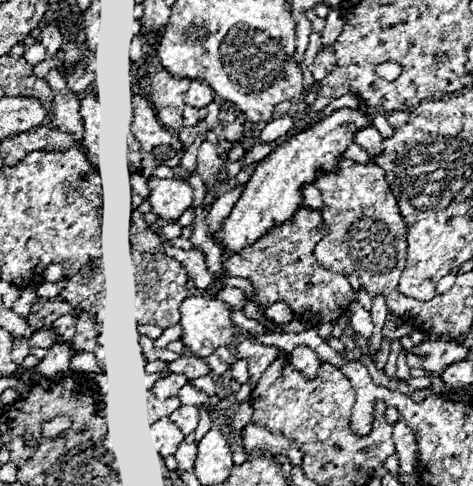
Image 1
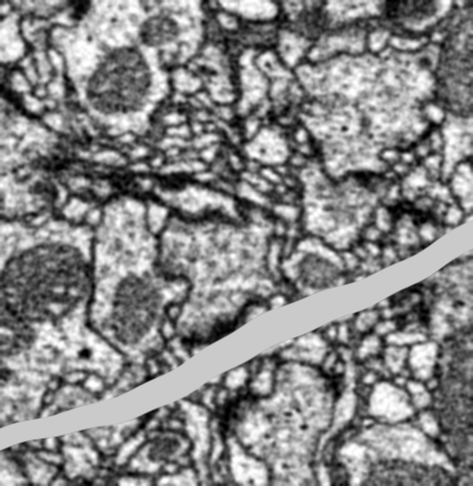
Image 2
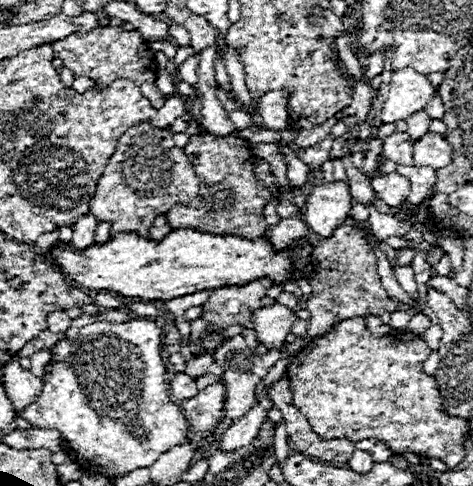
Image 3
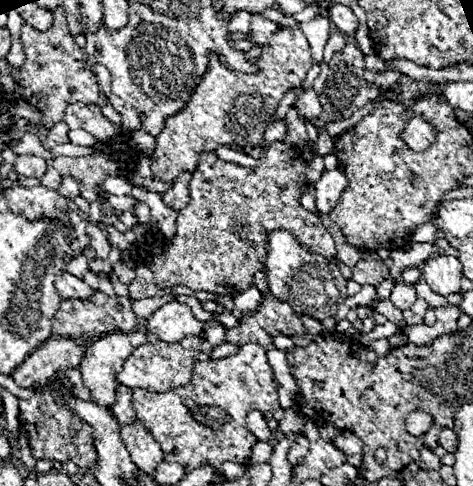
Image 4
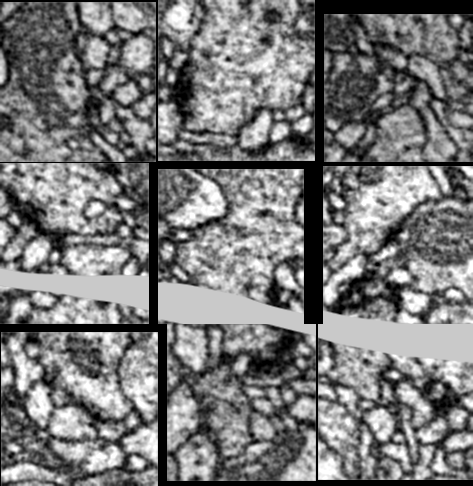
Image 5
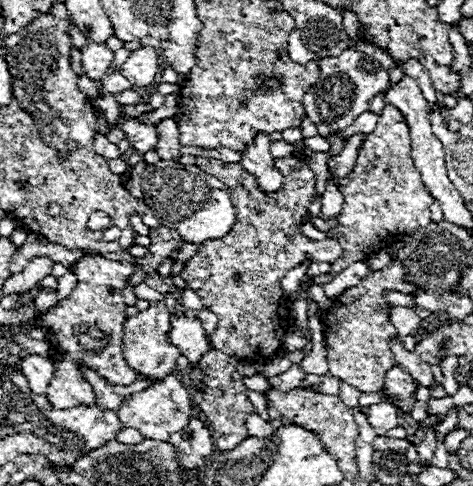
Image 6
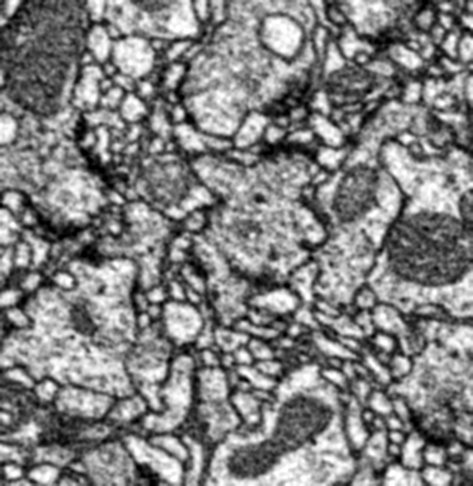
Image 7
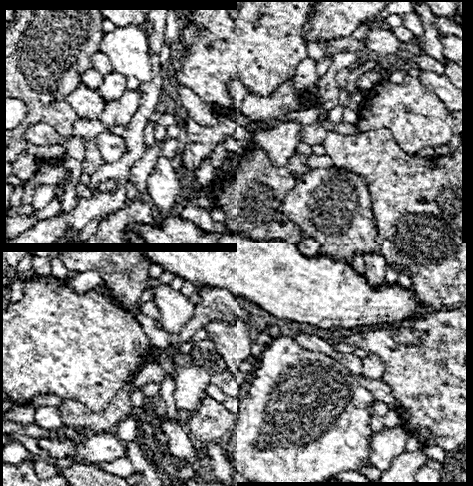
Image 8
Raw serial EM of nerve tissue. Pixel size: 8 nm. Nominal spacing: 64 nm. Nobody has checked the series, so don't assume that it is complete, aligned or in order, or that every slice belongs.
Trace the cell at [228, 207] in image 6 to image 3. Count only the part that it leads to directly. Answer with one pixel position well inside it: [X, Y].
[328, 205]

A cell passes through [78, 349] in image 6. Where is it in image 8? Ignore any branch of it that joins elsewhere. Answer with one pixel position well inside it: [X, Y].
[83, 347]

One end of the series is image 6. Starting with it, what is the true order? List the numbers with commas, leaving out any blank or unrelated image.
6, 5, 4, 7, 2, 1, 3, 8

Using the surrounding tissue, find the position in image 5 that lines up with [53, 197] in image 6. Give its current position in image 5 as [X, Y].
[46, 182]

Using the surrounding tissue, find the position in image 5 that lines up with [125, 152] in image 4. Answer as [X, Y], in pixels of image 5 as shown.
[370, 299]

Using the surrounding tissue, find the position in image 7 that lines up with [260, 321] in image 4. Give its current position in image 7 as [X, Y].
[155, 247]

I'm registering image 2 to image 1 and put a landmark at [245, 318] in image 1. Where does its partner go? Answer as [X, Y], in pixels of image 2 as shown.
[284, 285]

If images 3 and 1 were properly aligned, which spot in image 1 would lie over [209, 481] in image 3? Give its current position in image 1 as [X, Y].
[89, 45]

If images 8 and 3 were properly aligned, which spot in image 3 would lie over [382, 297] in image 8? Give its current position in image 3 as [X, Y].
[71, 246]

